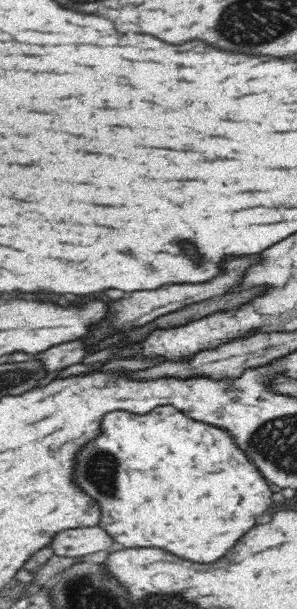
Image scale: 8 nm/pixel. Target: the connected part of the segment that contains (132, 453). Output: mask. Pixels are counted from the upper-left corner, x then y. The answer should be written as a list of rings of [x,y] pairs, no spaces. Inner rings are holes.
[[[170,404],[160,406],[160,408],[154,408],[148,414],[134,414],[134,412],[128,412],[128,410],[112,410],[112,412],[106,412],[102,416],[102,420],[100,420],[100,434],[96,438],[88,440],[86,444],[82,444],[74,458],[76,460],[74,460],[74,468],[72,468],[72,482],[86,496],[90,496],[98,504],[98,510],[100,510],[100,522],[98,522],[98,526],[102,530],[106,530],[114,538],[114,542],[124,544],[126,548],[142,548],[142,546],[148,548],[148,546],[156,546],[156,548],[162,548],[162,550],[172,552],[176,556],[182,556],[186,560],[210,562],[214,558],[224,556],[238,542],[238,538],[242,538],[254,526],[256,516],[264,514],[268,510],[268,506],[272,504],[272,492],[268,488],[266,478],[262,476],[262,472],[258,470],[258,466],[234,442],[234,436],[230,432],[226,432],[224,428],[218,428],[218,426],[204,424],[200,420],[192,420],[192,418],[188,418],[186,414],[182,414],[178,408],[174,408]]]

